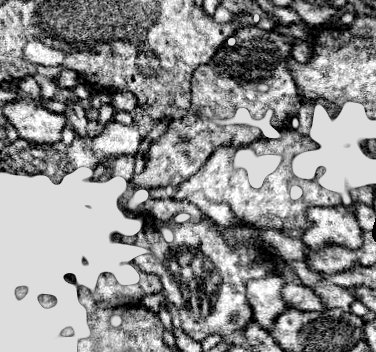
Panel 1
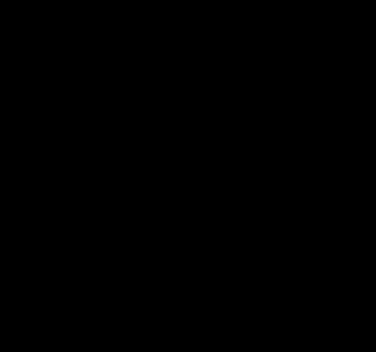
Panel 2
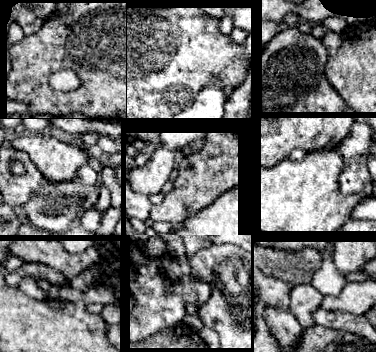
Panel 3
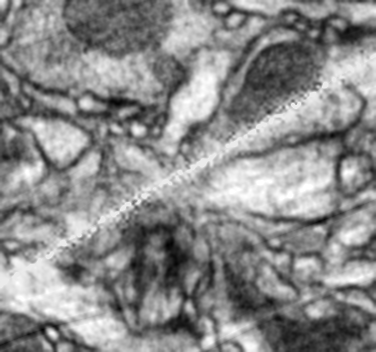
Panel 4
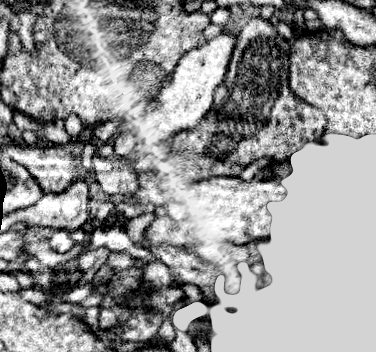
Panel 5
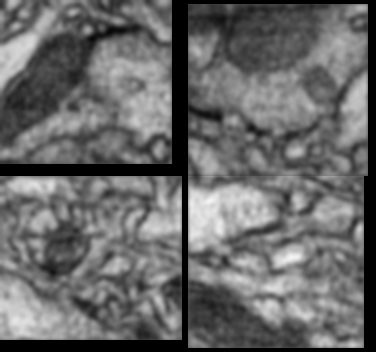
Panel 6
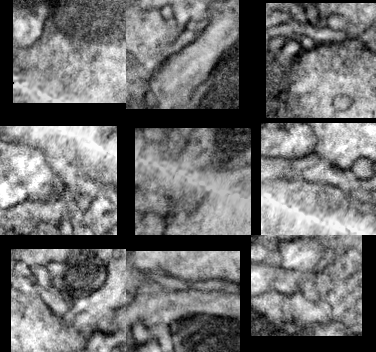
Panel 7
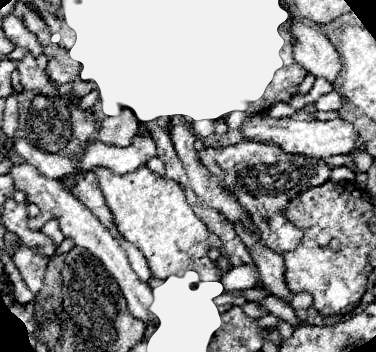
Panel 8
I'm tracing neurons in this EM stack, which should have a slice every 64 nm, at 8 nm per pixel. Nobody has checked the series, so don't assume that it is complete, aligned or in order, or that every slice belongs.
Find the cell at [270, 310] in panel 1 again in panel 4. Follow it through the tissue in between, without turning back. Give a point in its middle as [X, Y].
[303, 267]

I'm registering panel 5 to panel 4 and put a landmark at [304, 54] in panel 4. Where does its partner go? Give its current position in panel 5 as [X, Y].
[280, 49]

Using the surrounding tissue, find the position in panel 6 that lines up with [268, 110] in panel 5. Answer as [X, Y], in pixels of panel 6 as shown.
[62, 97]

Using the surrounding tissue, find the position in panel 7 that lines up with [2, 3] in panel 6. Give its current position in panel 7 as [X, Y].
[175, 14]

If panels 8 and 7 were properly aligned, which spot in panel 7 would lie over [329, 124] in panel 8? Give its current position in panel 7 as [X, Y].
[214, 22]

